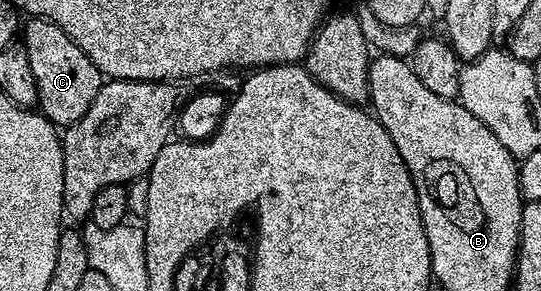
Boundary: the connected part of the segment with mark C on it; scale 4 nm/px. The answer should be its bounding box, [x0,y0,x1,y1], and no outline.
[22,18,105,129]

